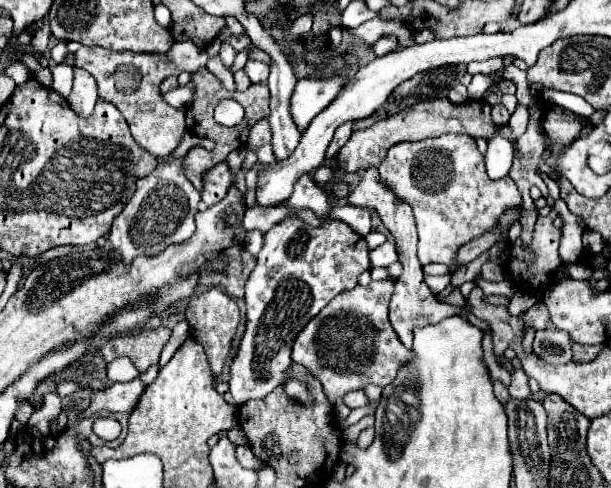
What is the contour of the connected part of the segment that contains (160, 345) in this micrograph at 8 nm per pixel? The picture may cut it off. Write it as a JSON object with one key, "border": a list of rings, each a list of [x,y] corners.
{"border":[[[158,327],[158,329],[144,329],[134,335],[112,337],[100,347],[100,353],[108,363],[116,357],[128,357],[134,363],[134,367],[140,373],[144,373],[150,365],[158,363],[160,353],[168,343],[170,335],[172,329]]]}

